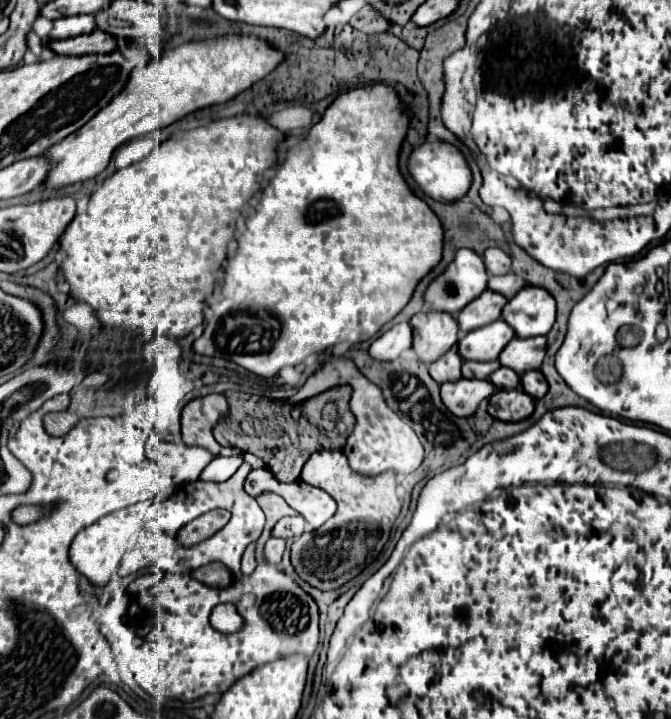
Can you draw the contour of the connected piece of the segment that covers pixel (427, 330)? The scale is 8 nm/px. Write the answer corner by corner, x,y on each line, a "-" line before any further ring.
419,312
411,318
411,328
413,350
427,364
439,360
459,338
457,318
447,312

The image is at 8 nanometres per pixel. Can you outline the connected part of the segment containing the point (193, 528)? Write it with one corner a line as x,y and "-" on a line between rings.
213,510
207,512
203,516
199,516
197,520
189,522
181,532
179,532
179,542
183,546
193,546
209,536
213,536
217,530
221,530
227,522
229,522
231,514
227,510

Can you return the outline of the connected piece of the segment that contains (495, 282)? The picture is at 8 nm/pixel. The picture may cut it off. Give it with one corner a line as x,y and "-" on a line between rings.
509,272
505,276
491,276
489,278
489,288
493,292
499,292
499,294
507,296
507,298
513,298
525,284
527,282
521,276
515,276
513,272

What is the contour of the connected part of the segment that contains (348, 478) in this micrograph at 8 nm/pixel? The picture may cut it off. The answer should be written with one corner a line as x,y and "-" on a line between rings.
321,450
305,462
301,480
323,488
337,502
337,512
319,530
303,534
297,542
293,542
291,564
299,578
309,582
313,588
337,590
361,574
389,540
391,526
401,512
401,502
395,492
395,474
383,472
379,476
363,476
349,468
347,458
341,452

